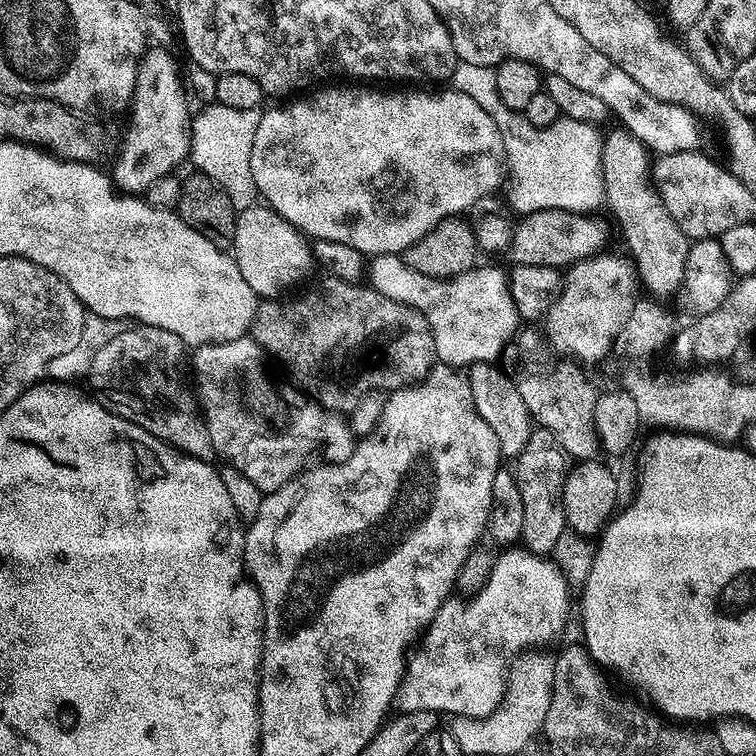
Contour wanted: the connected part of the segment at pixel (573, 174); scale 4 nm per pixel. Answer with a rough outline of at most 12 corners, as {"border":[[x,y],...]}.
{"border":[[492,68],[450,79],[504,139],[507,207],[592,214],[604,136],[589,121],[517,118]]}

